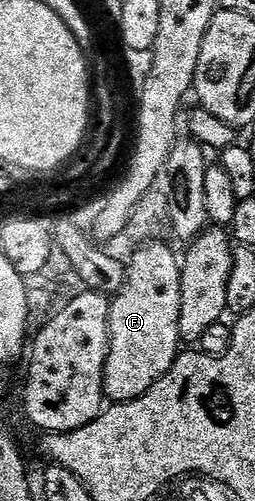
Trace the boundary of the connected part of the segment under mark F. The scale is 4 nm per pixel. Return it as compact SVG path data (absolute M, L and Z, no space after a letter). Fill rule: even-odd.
M160 240L138 245L134 254L127 258L123 288L112 295L109 304L109 355L105 365L105 396L110 403L130 402L146 394L171 368L182 345L179 332L181 262L167 243Z

